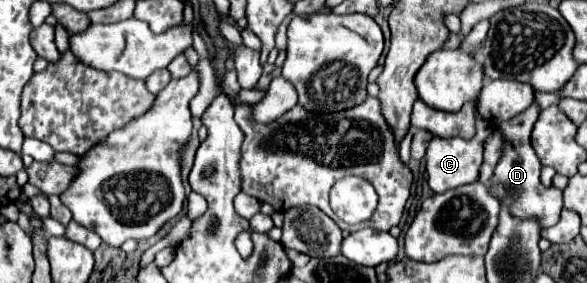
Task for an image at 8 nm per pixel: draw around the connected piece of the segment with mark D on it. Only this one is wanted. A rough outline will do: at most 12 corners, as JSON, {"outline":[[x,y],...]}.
{"outline":[[538,103],[498,125],[502,157],[490,195],[512,197],[510,215],[560,221],[562,191],[540,183],[530,145]]}

